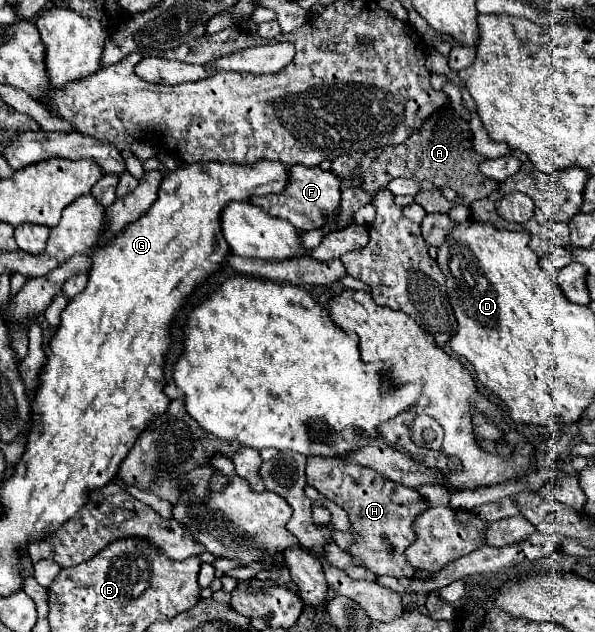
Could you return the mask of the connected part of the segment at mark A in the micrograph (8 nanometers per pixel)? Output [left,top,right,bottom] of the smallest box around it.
[330,108,498,228]

